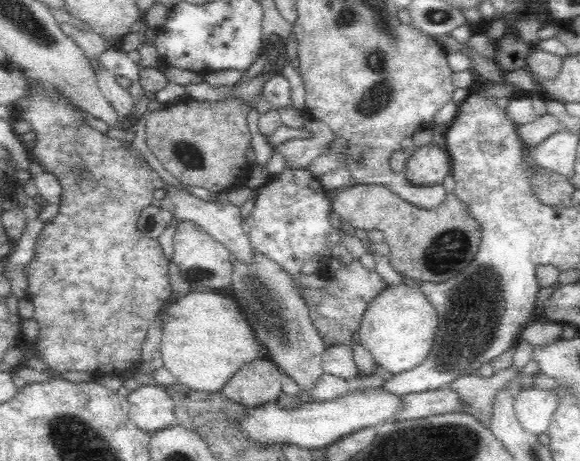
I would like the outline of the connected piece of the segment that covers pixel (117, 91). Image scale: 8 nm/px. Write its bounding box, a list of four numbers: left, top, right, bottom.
[92,60,135,119]

